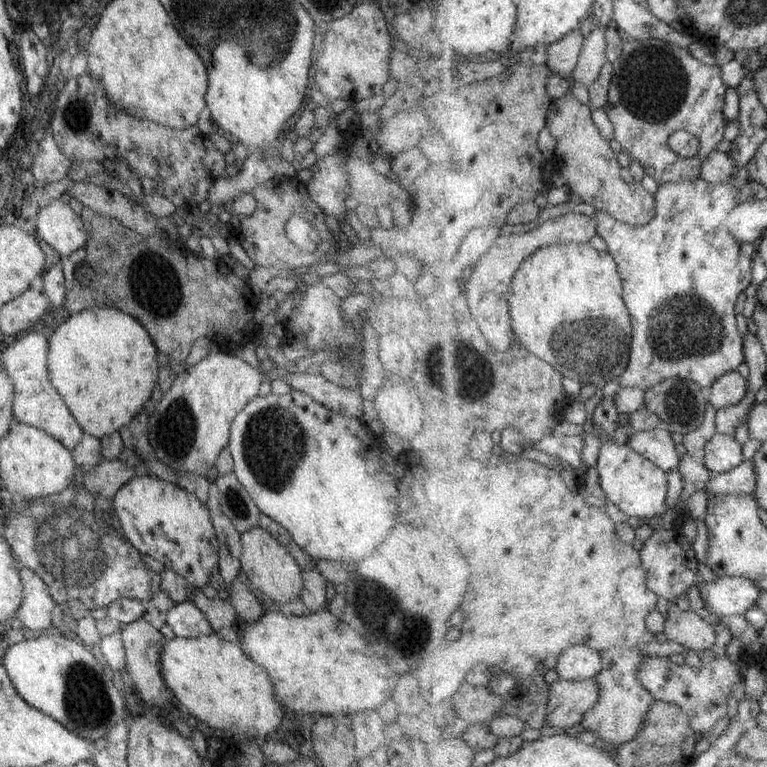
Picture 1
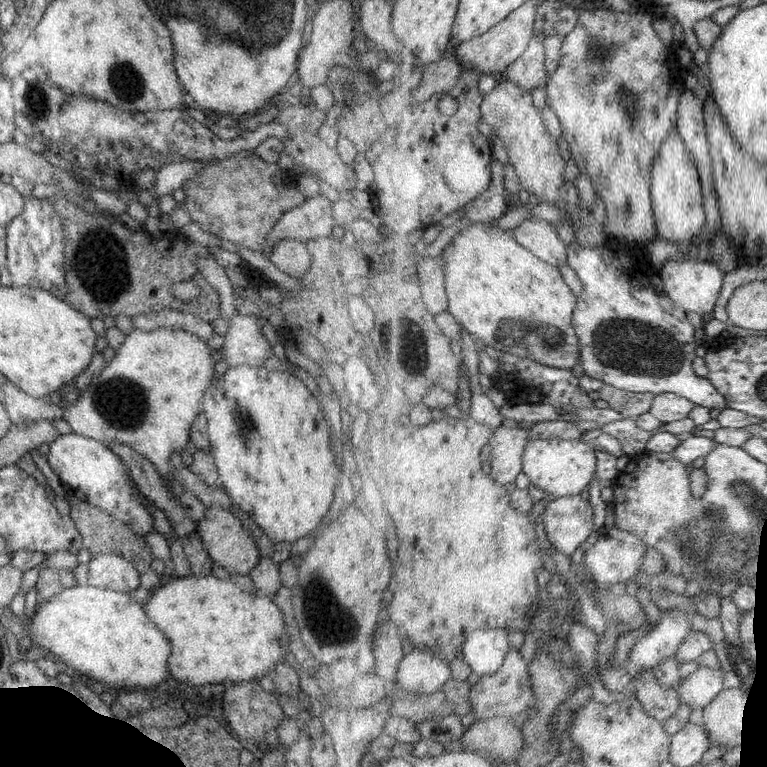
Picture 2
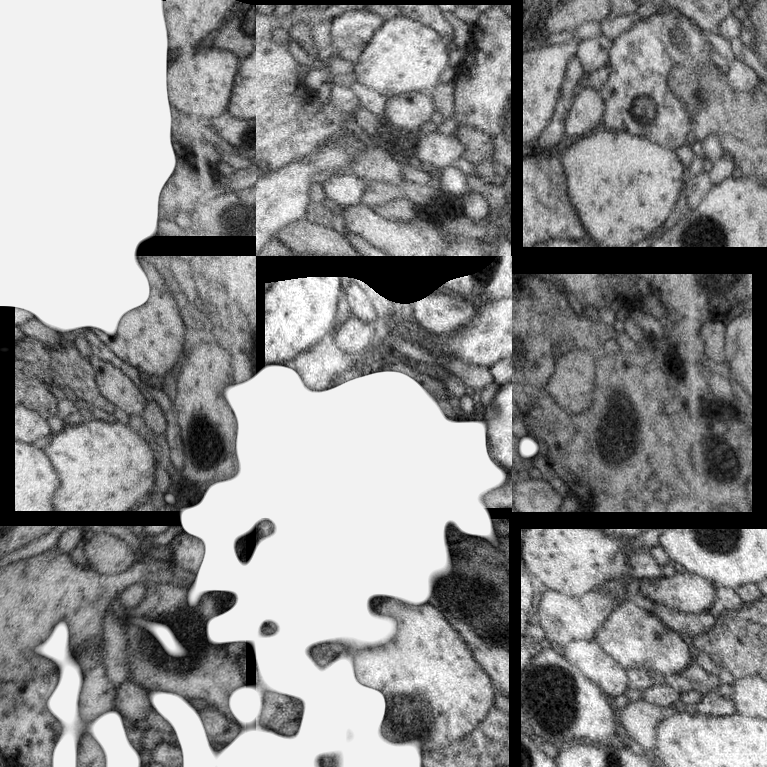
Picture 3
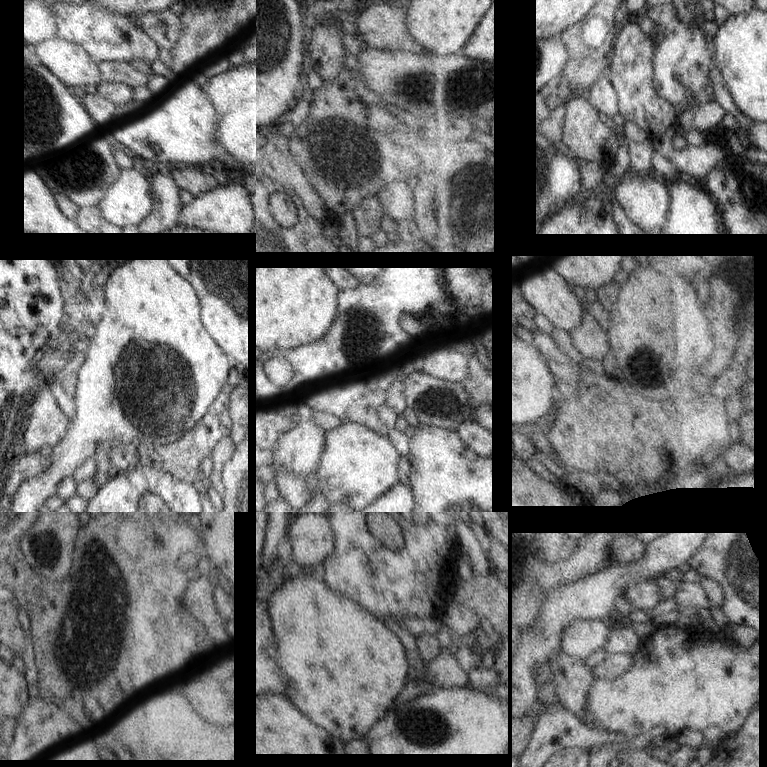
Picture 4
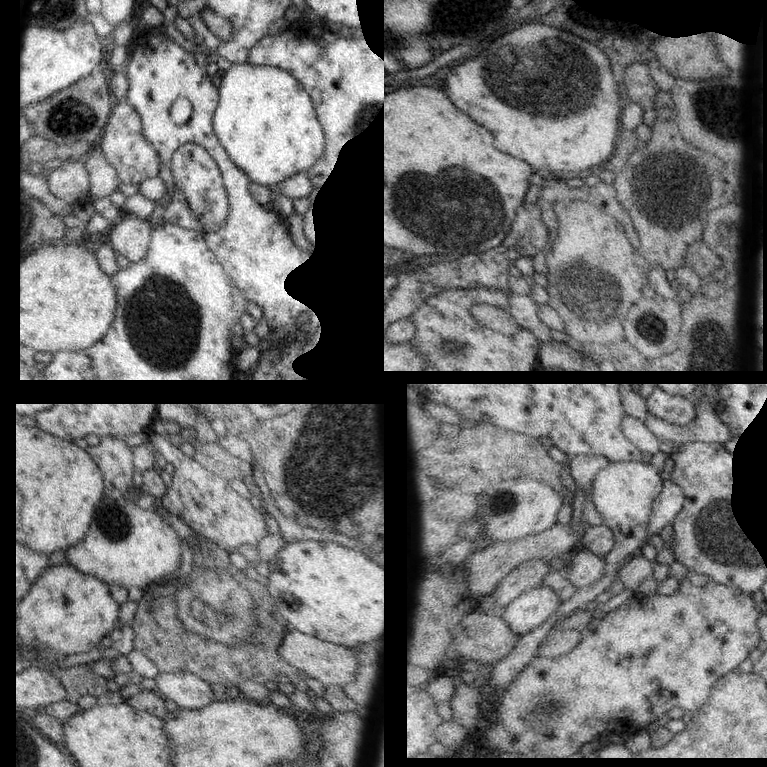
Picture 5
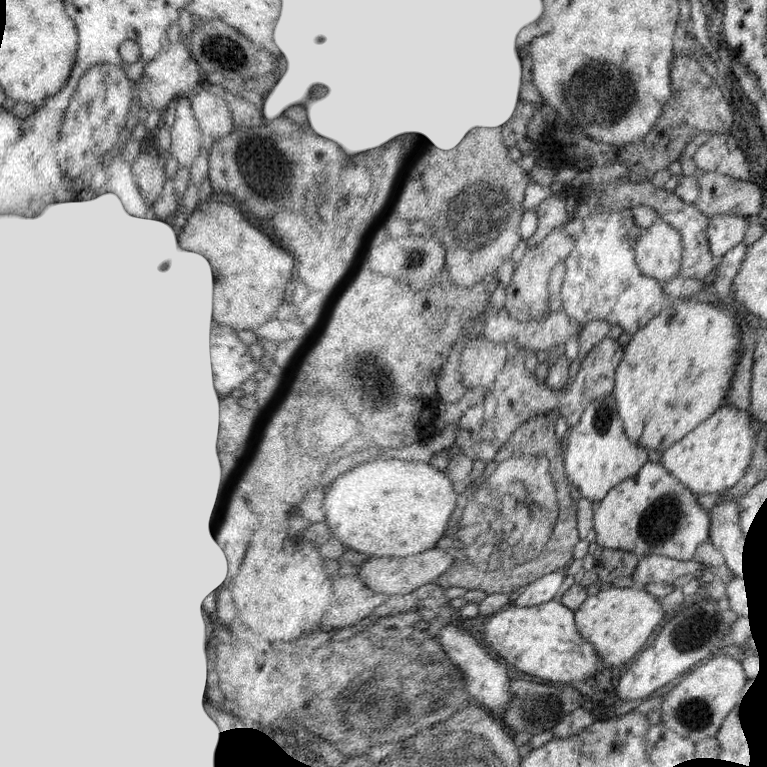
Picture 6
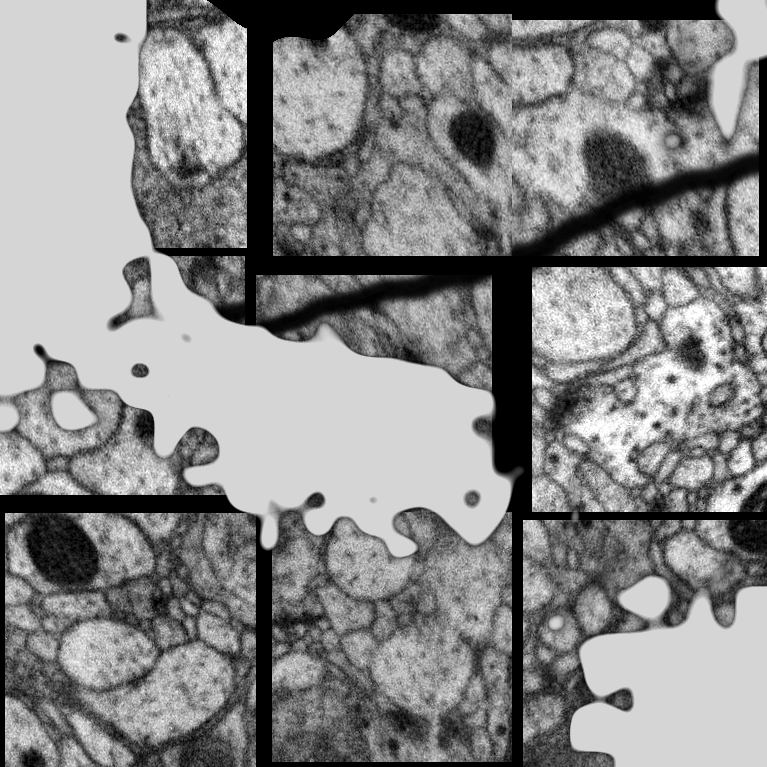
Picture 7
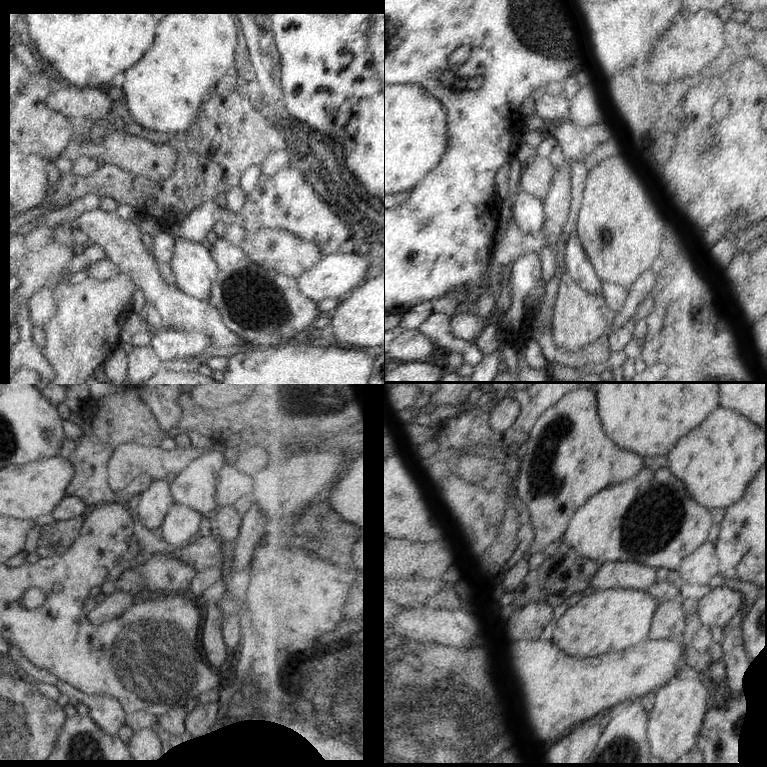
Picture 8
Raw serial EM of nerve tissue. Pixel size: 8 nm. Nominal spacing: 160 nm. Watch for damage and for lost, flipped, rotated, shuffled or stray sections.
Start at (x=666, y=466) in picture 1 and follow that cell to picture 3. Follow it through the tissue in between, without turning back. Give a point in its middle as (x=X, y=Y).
(x=352, y=30)

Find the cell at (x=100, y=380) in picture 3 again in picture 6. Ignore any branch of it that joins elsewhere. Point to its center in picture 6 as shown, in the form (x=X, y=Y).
(x=398, y=576)

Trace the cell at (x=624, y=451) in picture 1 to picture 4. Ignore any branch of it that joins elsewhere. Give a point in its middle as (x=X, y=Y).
(x=356, y=463)

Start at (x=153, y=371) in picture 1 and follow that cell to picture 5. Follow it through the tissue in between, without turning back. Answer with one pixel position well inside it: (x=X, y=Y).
(x=63, y=480)

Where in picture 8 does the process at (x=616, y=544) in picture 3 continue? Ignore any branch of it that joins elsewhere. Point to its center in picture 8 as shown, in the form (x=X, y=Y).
(x=717, y=462)

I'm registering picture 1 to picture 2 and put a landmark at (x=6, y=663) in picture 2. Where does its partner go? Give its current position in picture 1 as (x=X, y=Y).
(x=120, y=714)

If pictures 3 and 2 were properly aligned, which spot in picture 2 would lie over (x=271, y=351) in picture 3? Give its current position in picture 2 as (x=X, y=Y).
(x=461, y=28)

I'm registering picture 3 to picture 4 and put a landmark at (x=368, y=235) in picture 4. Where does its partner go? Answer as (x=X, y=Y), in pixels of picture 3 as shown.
(x=621, y=306)

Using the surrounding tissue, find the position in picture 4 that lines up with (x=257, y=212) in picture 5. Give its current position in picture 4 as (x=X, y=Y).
(x=755, y=165)

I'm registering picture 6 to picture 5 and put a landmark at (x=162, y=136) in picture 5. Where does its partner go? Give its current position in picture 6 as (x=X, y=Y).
(x=131, y=50)

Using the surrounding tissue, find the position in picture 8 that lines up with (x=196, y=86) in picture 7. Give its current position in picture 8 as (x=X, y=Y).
(x=166, y=45)

